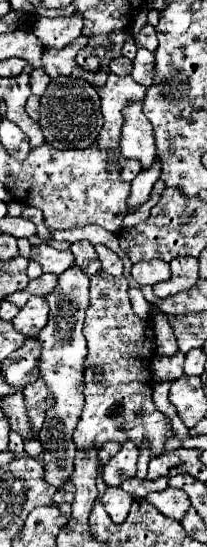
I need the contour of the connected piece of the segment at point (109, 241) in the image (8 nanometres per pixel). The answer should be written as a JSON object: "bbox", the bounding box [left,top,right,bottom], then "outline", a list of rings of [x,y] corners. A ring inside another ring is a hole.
{"bbox":[53,224,127,260],"outline":[[[93,224],[87,226],[87,228],[73,228],[73,230],[67,230],[67,232],[55,230],[55,232],[53,232],[53,238],[55,238],[55,240],[65,240],[65,242],[69,242],[69,244],[79,242],[79,240],[89,240],[93,246],[95,246],[95,244],[103,244],[103,246],[115,250],[115,254],[119,254],[121,260],[127,258],[127,254],[119,248],[117,236],[111,234],[111,232],[107,232],[107,230],[103,230],[103,228],[99,228],[99,226],[93,226]]]}

